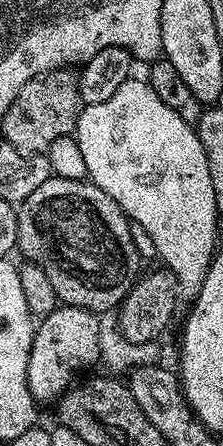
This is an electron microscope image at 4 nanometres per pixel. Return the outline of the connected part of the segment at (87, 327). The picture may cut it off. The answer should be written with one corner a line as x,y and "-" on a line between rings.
57,305
50,316
39,319
32,336
32,347
30,348
30,360
26,368
26,380
32,393
33,400
37,404
44,402
55,403
64,397
65,390
73,385
76,370
84,370
87,366
92,366
95,362
101,361
100,357
100,324
101,319
90,310
83,310
77,306

